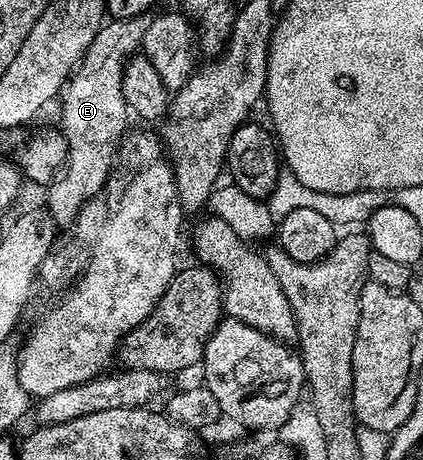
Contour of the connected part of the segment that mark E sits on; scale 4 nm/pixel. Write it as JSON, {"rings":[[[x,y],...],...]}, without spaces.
{"rings":[[[141,16],[111,19],[104,23],[61,90],[63,106],[59,109],[59,117],[63,120],[61,136],[67,145],[67,155],[65,168],[45,189],[45,209],[52,218],[60,217],[66,223],[70,222],[84,202],[100,192],[99,188],[111,171],[115,147],[120,146],[128,130],[129,110],[123,98],[123,67],[128,57],[142,46],[148,22],[146,16]]]}

